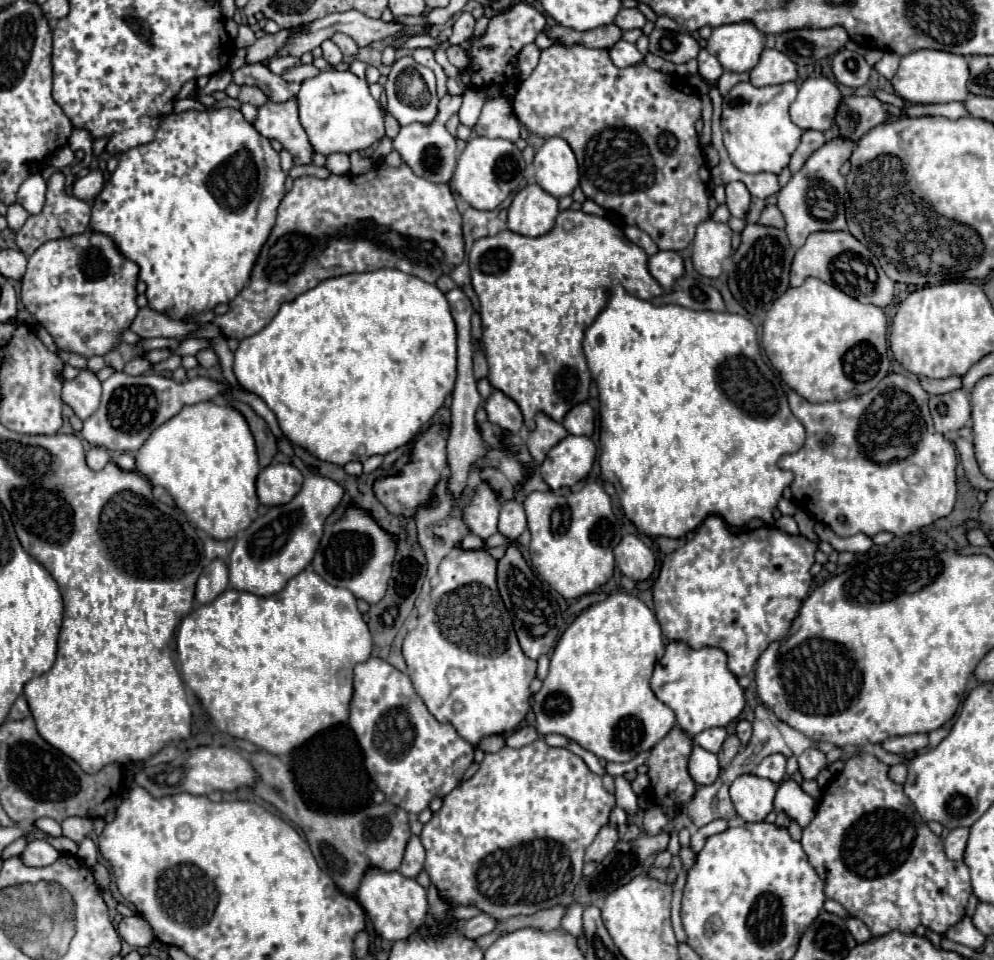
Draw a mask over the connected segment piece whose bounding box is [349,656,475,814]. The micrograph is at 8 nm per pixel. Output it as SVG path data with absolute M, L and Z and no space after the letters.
M369 658L355 666L353 680L353 698L349 704L349 726L353 728L359 746L365 754L365 768L377 788L385 794L387 800L407 810L409 814L419 814L429 806L429 802L439 796L447 796L455 786L461 784L463 770L473 764L473 746L463 740L449 722L439 722L423 704L423 700L415 694L411 680L405 672L393 668L389 662L381 658Z

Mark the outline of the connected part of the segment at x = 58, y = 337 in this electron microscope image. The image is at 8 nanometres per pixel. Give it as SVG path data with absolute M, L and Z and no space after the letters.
M87 228L83 234L75 234L71 238L57 238L45 242L29 256L27 272L23 276L21 286L21 302L27 312L53 336L55 344L73 354L81 354L83 358L91 356L105 356L107 352L115 350L121 342L121 334L133 324L139 306L137 306L137 280L139 280L139 266L127 260L111 236L99 234Z

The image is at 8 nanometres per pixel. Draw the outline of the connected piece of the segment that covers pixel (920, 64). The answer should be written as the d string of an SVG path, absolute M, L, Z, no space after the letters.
M915 50L911 54L901 56L899 68L891 78L891 86L897 96L911 104L939 104L939 102L963 102L967 92L969 68L967 60L959 54L941 52L941 50Z

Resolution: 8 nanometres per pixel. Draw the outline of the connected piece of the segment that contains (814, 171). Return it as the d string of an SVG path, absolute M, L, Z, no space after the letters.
M833 138L831 142L823 144L805 166L789 180L785 188L777 194L777 206L785 216L785 232L795 248L801 248L809 234L821 230L847 230L845 220L845 178L839 174L839 168L845 160L849 160L855 144L851 140Z

